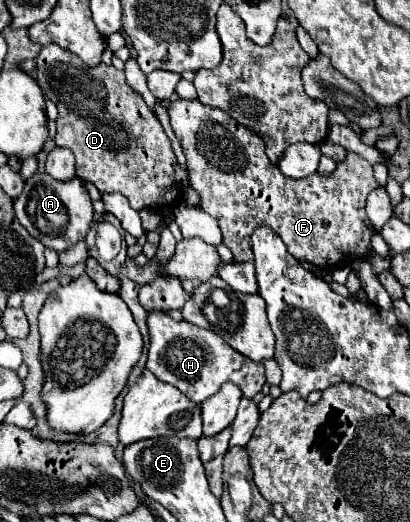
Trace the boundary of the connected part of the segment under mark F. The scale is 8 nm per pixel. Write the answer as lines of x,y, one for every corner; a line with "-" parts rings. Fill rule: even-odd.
177,99
169,107
169,117
171,127
177,139
181,141
181,147
187,157
189,181
193,189
201,195
203,211
207,211
219,221
219,227
223,231
223,243
233,251
233,259
237,263
251,261
249,241
257,225
273,227
273,231
281,235
283,243
295,259
307,261
321,269
333,269
339,265
339,261
353,263
355,259
361,261
369,257
371,235
375,233
375,229
367,219
365,199
373,189
379,187
369,161
359,157
357,153
347,153
347,157
337,165
335,173
329,177
313,173
311,177
289,179
267,159
263,139
255,131
233,121
225,111
203,105
199,99

